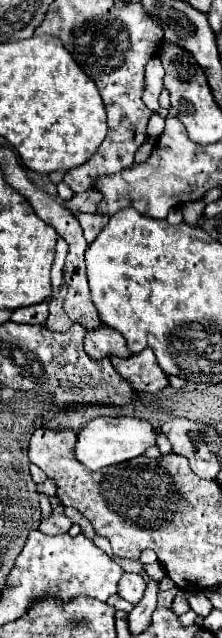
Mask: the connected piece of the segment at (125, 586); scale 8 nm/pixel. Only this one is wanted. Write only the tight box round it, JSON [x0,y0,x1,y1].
[119,574,145,604]

